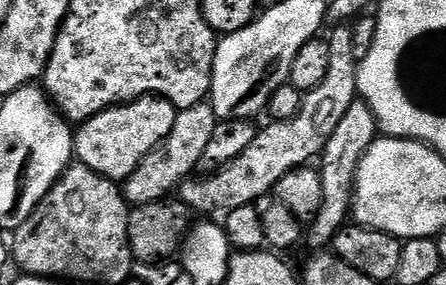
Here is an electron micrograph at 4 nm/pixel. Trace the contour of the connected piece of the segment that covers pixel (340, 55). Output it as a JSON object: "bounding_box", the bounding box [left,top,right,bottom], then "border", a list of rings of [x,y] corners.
{"bounding_box":[180,24,359,215],"border":[[[349,24],[335,25],[328,34],[328,76],[324,83],[302,98],[302,106],[292,119],[270,121],[259,128],[256,139],[248,143],[244,155],[232,159],[224,168],[209,175],[194,175],[182,182],[180,199],[195,214],[214,215],[217,209],[229,211],[236,207],[253,205],[269,198],[274,185],[288,175],[288,171],[300,169],[311,164],[313,159],[321,158],[328,138],[336,131],[340,118],[348,112],[348,107],[359,100],[358,66],[355,58],[354,30]]]}

